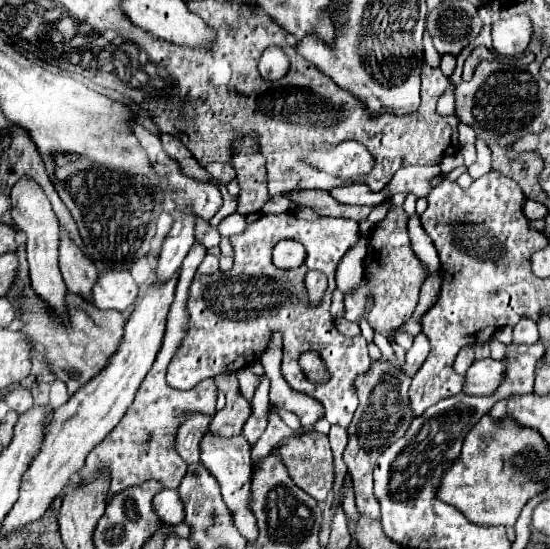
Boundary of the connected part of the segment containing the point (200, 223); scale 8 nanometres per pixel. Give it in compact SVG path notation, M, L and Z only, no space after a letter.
M198 217L198 221L194 223L194 229L196 229L194 231L196 241L202 243L204 247L214 247L214 245L220 243L220 235L218 235L216 227L212 227L208 221L204 221L204 219Z

